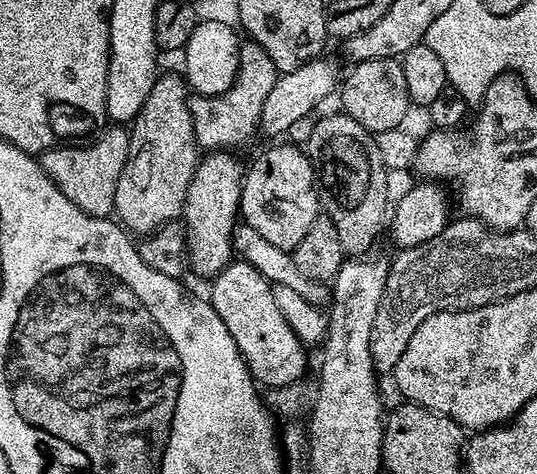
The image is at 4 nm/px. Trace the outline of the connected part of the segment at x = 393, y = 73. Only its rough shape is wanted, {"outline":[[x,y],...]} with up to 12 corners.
{"outline":[[394,58],[355,63],[343,113],[374,134],[405,125],[406,76]]}

